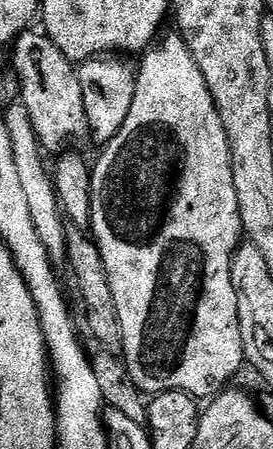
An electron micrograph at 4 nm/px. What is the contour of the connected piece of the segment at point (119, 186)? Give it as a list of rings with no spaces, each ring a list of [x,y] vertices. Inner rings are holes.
[[[172,33],[164,43],[158,43],[156,42],[142,56],[143,64],[138,64],[133,105],[129,109],[129,117],[125,117],[125,125],[121,125],[121,133],[117,133],[117,137],[113,137],[105,144],[100,150],[103,152],[100,153],[99,160],[91,167],[89,231],[98,246],[99,256],[103,259],[107,284],[109,289],[113,289],[113,302],[117,304],[117,317],[121,321],[123,338],[121,358],[127,364],[129,373],[139,390],[152,396],[160,395],[162,391],[184,391],[194,399],[207,401],[218,396],[230,384],[227,382],[245,367],[241,329],[237,317],[237,293],[231,276],[231,257],[239,248],[244,233],[241,213],[237,205],[237,189],[233,189],[233,165],[229,141],[225,137],[225,125],[221,125],[219,110],[215,108],[213,97],[205,85],[205,77],[201,77],[201,69],[197,69],[182,35]]]

